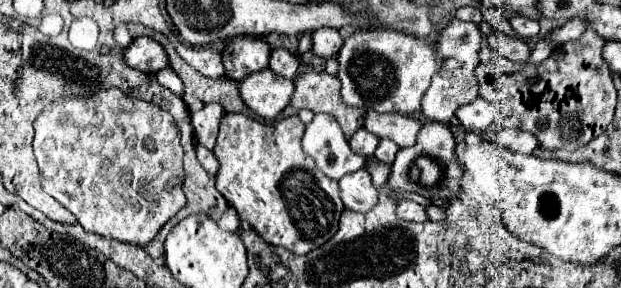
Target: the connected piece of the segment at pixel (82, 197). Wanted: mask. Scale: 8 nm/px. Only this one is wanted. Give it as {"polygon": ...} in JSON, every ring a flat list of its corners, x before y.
{"polygon":[[108,89,108,91,100,91,88,99,84,97,74,97,74,99,58,99,54,105,46,107,44,113,40,113,40,117,34,123,36,135,34,135,34,157,38,161,40,167,40,183,42,189,52,195,64,209,68,209,76,221,90,233,96,233,100,237,106,239,116,239,122,243,132,243,138,247,146,247,162,229,162,225,172,219,184,205,186,205,186,197,182,191,182,181,184,181,184,169,182,169,182,147,180,147,180,131,172,119,172,115,168,111,162,111,158,105,154,103,146,103,142,99,132,99,128,95,124,95,118,89]]}

